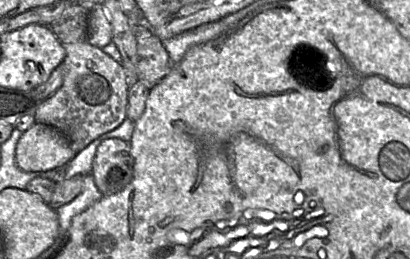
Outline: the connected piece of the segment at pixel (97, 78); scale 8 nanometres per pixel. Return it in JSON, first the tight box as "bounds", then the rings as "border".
{"bounds":[33,40,128,153],"border":[[[87,40],[63,45],[66,51],[62,62],[62,85],[43,100],[33,115],[36,123],[59,130],[78,153],[102,134],[117,128],[126,118],[128,79],[121,63]]]}

